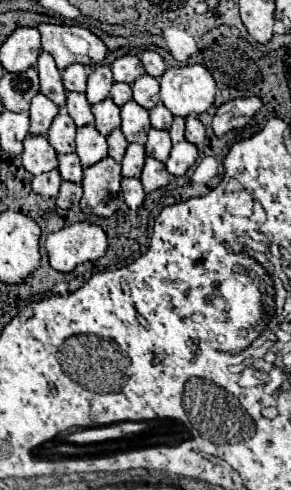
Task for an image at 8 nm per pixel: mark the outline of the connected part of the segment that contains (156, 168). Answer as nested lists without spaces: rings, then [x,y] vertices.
[[[147,158],[143,174],[141,174],[141,182],[143,182],[145,192],[153,192],[153,190],[165,186],[169,182],[169,172],[167,172],[165,164],[155,158]]]

